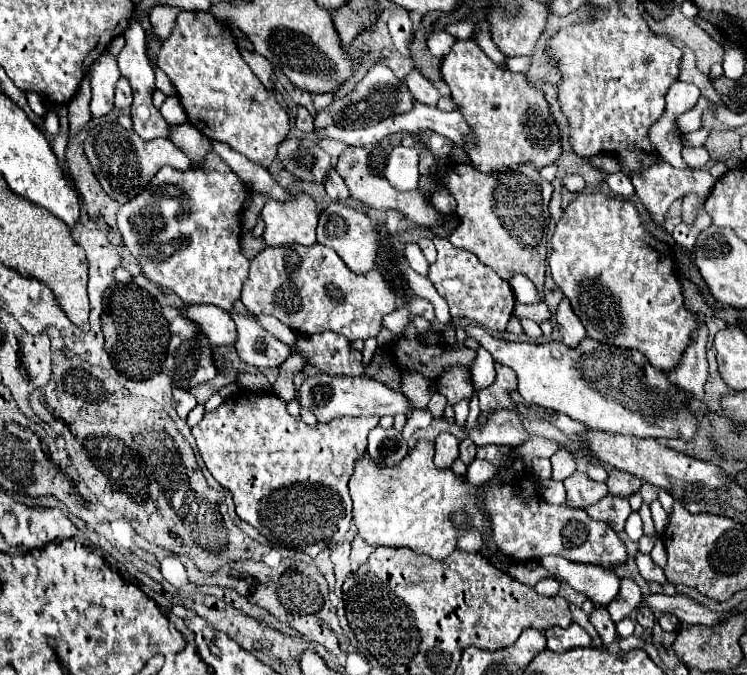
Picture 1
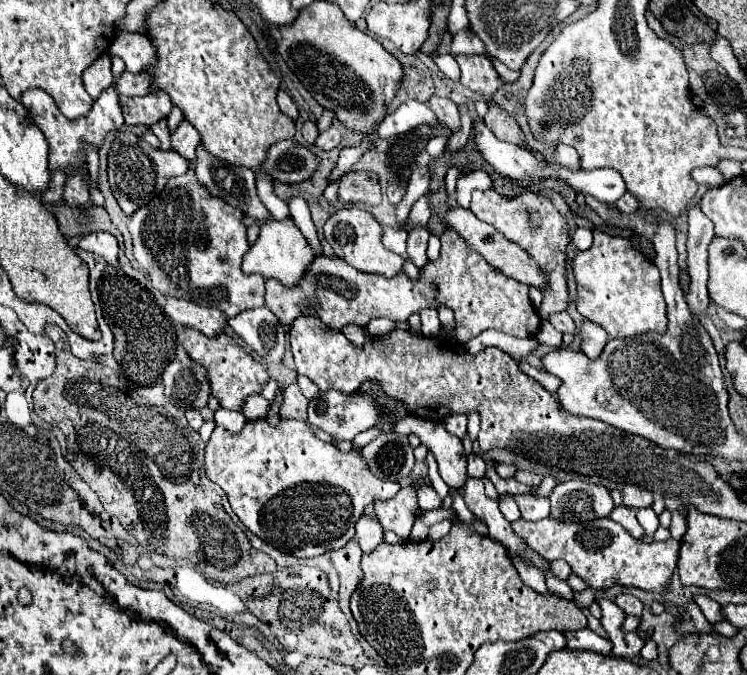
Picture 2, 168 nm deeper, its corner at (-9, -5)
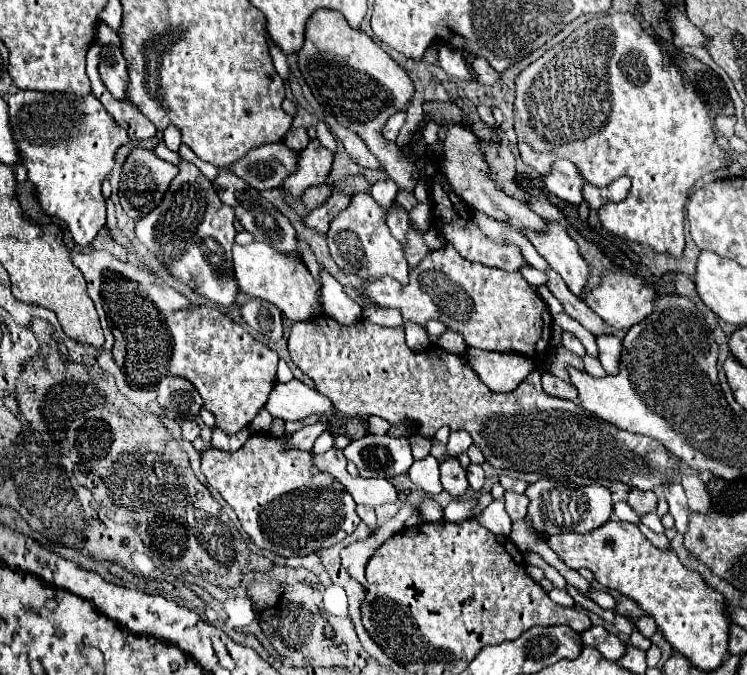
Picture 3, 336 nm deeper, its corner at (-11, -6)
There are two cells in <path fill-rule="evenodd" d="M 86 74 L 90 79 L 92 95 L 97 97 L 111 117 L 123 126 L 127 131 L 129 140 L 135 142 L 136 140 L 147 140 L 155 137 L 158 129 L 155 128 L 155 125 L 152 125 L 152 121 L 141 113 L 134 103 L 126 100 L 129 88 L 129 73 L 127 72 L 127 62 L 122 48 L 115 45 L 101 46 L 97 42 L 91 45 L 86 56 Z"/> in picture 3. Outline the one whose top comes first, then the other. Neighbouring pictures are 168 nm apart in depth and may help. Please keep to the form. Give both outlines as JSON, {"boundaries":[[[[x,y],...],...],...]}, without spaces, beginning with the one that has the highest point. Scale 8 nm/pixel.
{"boundaries":[[[[96,42],[87,51],[86,74],[90,79],[92,95],[97,97],[111,117],[123,126],[132,142],[155,137],[158,129],[152,125],[152,121],[141,113],[134,103],[130,103],[128,100],[114,99],[109,89],[103,84],[98,71],[101,50],[102,46]]],[[[115,45],[102,46],[98,71],[114,99],[126,100],[129,73],[122,48]]]]}

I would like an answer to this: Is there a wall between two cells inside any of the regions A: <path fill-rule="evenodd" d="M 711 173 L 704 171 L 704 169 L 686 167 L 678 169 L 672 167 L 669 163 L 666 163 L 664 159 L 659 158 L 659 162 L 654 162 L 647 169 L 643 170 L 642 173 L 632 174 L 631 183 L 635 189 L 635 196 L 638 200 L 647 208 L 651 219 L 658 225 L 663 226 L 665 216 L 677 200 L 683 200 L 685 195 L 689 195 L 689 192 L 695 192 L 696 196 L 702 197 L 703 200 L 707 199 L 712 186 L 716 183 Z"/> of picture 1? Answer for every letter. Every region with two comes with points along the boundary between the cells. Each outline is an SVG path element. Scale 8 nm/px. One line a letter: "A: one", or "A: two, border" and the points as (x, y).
A: one

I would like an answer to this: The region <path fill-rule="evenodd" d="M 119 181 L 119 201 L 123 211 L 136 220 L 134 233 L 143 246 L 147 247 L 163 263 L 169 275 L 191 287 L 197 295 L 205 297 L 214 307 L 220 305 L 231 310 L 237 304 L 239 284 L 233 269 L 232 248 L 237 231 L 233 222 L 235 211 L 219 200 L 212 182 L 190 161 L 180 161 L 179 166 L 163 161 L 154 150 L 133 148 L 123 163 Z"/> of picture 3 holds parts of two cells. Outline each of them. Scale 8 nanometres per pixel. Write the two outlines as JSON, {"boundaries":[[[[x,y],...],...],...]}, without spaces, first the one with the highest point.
{"boundaries":[[[[140,147],[133,148],[129,152],[122,169],[121,181],[119,181],[119,201],[124,213],[134,220],[139,220],[159,205],[169,184],[179,174],[178,165],[163,161],[160,157],[157,157],[154,150]]],[[[182,160],[178,168],[179,174],[169,184],[159,205],[136,220],[135,236],[139,243],[153,253],[157,261],[163,263],[173,279],[191,287],[197,295],[212,302],[214,307],[220,305],[224,309],[231,310],[233,305],[238,305],[237,295],[240,292],[232,259],[232,248],[238,233],[233,227],[233,222],[236,220],[235,211],[219,200],[212,182],[193,163]]]]}

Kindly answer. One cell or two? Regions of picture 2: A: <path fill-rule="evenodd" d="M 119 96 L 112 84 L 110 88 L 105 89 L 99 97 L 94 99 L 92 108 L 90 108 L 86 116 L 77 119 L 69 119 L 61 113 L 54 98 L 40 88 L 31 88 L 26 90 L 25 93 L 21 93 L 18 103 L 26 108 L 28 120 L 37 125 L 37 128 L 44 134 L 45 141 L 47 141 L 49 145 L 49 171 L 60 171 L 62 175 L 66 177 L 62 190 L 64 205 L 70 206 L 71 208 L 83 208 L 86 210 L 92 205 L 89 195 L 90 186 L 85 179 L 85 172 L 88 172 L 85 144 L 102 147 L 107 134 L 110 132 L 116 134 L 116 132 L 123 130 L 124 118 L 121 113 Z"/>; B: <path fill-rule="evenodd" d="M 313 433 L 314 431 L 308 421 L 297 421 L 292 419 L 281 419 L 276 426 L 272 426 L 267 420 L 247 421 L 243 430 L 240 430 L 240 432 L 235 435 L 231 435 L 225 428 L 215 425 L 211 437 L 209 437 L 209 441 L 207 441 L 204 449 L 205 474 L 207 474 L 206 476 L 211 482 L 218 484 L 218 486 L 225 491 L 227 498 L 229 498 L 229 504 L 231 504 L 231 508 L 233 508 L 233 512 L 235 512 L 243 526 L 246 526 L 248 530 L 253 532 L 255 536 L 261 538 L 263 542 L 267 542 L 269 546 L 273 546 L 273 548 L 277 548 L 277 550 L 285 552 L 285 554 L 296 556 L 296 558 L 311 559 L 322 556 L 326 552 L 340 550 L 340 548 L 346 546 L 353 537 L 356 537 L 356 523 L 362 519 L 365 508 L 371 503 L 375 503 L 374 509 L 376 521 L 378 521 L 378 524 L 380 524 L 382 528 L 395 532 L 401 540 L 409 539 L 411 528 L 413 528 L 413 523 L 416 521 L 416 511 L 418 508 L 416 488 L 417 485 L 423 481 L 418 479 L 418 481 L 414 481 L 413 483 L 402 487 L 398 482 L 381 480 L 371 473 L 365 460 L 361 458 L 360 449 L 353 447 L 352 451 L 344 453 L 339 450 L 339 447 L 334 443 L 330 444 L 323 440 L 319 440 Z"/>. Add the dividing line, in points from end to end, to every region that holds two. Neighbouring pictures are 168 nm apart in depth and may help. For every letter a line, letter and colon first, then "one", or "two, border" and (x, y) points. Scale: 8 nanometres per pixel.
A: one
B: two, border (402, 487), (392, 497), (374, 502)

